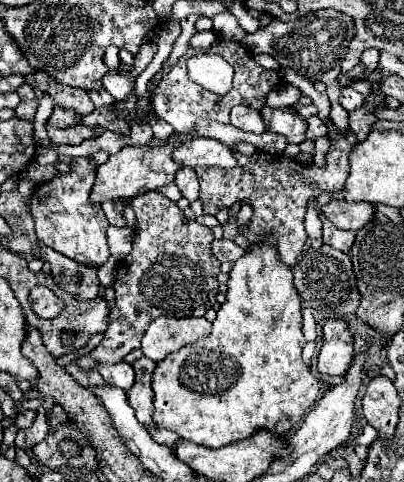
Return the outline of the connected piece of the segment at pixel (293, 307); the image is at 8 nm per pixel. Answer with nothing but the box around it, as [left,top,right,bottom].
[153,241,319,449]

